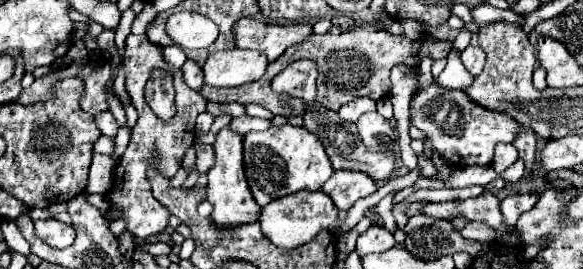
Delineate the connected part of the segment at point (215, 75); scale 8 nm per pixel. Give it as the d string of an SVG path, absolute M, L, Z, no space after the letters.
M223 50L211 52L203 64L205 84L215 88L241 86L259 80L267 68L267 58L263 52L255 50Z

